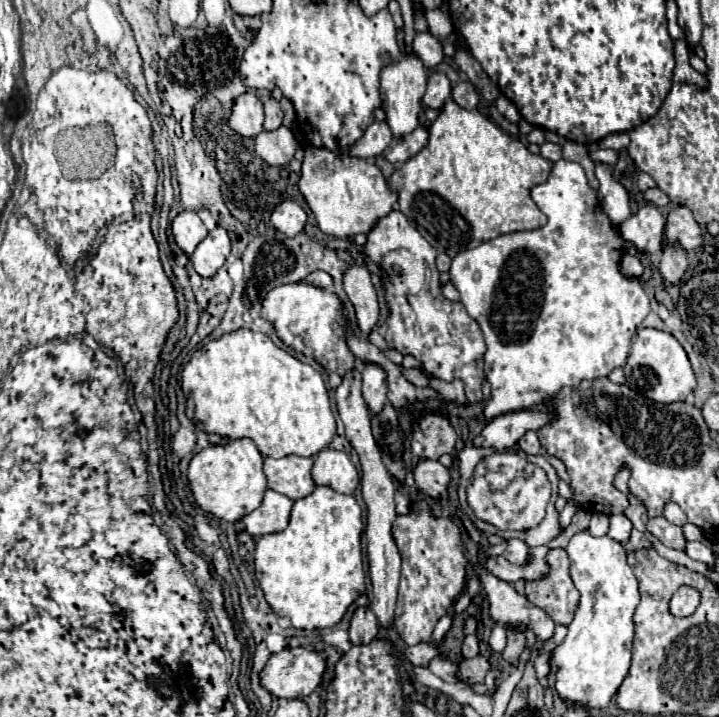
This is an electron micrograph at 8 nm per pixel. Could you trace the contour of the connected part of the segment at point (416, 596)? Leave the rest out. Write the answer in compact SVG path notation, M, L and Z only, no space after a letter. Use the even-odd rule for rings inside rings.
M428 499L412 503L408 515L398 515L392 525L392 537L402 557L402 575L398 587L396 631L406 645L430 641L432 629L440 617L454 605L466 589L466 543L452 517L436 517Z

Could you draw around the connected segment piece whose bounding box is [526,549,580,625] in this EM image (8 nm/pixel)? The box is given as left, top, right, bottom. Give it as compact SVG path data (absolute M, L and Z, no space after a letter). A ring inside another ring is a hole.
M550 549L546 559L552 571L542 581L526 583L526 599L544 609L556 623L568 625L574 617L580 597L568 573L568 555L564 549Z

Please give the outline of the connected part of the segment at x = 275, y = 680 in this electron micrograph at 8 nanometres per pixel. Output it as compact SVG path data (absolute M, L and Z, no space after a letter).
M286 647L272 655L260 673L262 687L284 699L302 699L310 695L322 681L326 659L306 647Z

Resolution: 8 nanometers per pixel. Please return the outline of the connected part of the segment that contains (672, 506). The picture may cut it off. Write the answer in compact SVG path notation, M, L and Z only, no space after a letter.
M666 503L666 507L664 507L664 517L668 519L668 521L672 521L674 525L684 525L686 523L686 513L676 505L676 503Z

